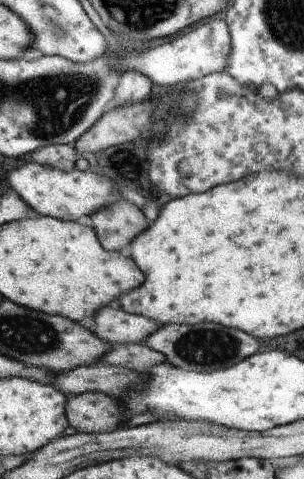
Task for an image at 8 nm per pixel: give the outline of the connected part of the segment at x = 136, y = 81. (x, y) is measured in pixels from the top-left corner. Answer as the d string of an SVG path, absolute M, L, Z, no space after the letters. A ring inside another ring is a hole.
M138 71L125 72L116 87L115 97L109 108L144 100L153 90L153 85L149 77Z

